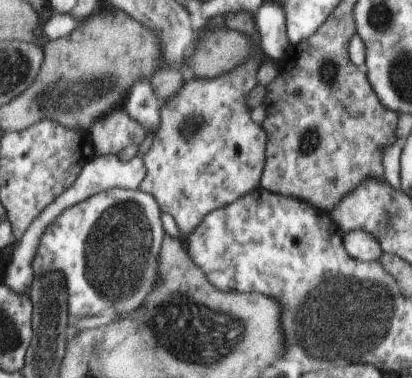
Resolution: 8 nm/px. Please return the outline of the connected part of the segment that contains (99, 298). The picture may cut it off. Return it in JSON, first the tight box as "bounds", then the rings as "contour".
{"bounds":[33,188,165,322],"contour":[[[112,188],[103,190],[67,208],[49,228],[45,229],[33,258],[34,278],[61,272],[67,288],[68,322],[77,322],[87,316],[98,316],[105,308],[115,308],[119,317],[142,308],[148,297],[162,283],[160,254],[165,240],[161,212],[157,199],[141,189]]]}

